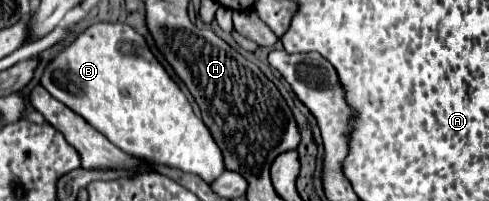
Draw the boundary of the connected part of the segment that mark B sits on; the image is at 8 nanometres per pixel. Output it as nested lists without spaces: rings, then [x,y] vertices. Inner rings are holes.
[[[97,22],[47,62],[41,84],[123,152],[201,176],[211,184],[225,172],[221,150],[193,114],[187,96],[127,24]]]

